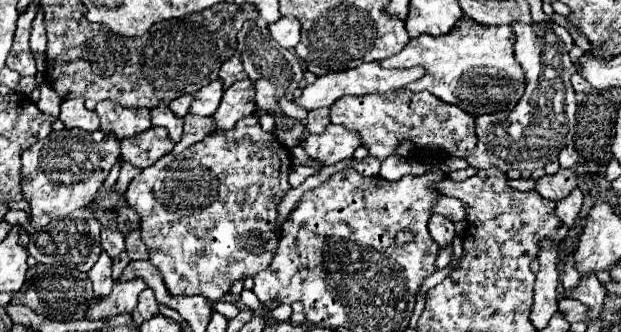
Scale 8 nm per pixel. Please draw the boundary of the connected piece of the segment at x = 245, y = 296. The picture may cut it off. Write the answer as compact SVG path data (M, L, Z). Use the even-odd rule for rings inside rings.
M243 289L243 293L241 293L241 299L243 299L243 305L245 307L249 307L251 311L265 311L265 305L255 297L255 293L253 291L247 291L247 289Z

